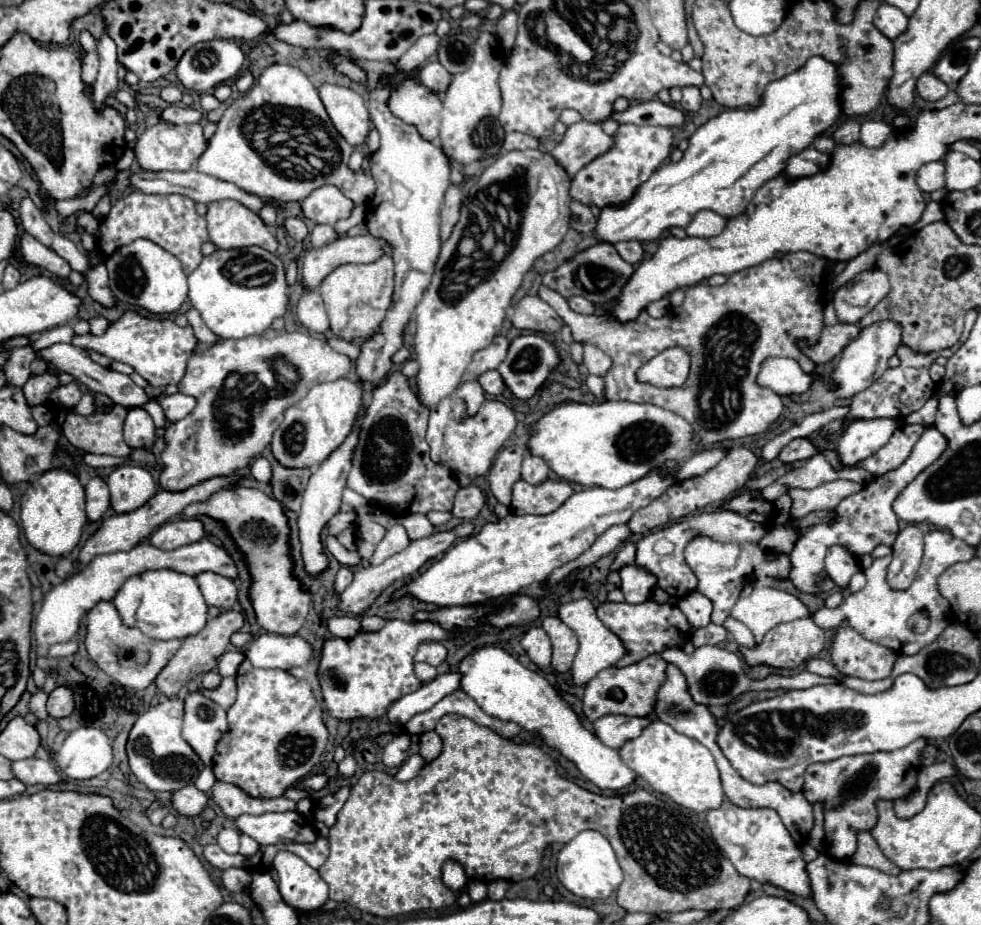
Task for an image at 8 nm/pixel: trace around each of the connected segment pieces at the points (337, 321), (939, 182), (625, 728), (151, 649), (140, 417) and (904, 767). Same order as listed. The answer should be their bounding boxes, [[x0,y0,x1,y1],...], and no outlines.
[[318,255,394,341],[916,161,944,193],[592,715,650,749],[86,601,180,689],[124,409,156,449],[804,739,926,861]]

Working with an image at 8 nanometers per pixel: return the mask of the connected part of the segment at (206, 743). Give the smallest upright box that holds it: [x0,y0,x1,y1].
[182,693,226,765]

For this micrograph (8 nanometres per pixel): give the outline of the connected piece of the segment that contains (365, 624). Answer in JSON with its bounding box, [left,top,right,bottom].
[362,617,386,631]

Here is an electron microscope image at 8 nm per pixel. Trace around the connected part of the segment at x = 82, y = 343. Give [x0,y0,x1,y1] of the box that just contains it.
[72,311,198,387]

